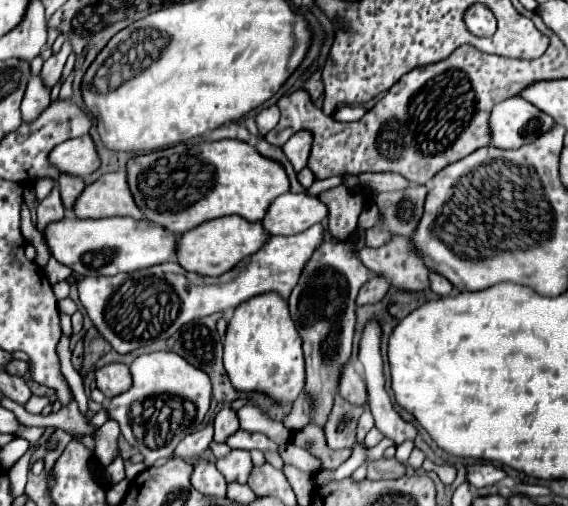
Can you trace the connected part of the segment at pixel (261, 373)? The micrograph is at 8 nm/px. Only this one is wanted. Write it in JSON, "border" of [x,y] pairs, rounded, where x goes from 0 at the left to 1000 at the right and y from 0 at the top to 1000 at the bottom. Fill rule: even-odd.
{"border":[[[470,577],[421,601],[403,632],[393,688],[393,719],[414,771],[463,775],[495,802],[512,802],[533,775],[537,719],[530,668],[509,625],[505,597],[495,585]]]}

